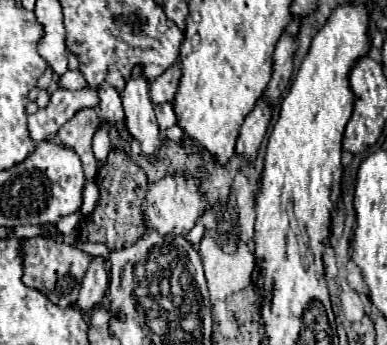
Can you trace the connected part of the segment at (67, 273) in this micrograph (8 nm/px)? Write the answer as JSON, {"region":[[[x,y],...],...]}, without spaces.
{"region":[[[29,238],[23,242],[23,282],[47,294],[47,298],[57,306],[73,306],[91,260],[93,256],[85,254],[75,244],[57,244],[45,238]]]}

